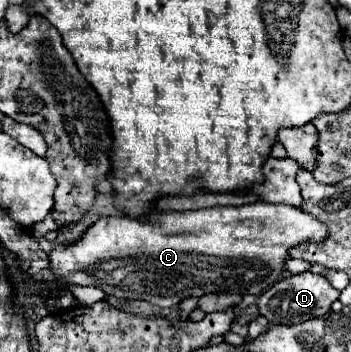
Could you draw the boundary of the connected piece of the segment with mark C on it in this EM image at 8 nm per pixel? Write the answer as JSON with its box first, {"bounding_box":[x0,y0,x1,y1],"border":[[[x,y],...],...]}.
{"bounding_box":[50,203,328,307],"border":[[[254,203],[242,207],[212,207],[198,211],[164,211],[152,213],[148,219],[130,217],[102,217],[98,219],[78,243],[70,247],[56,247],[50,253],[50,271],[60,287],[92,285],[110,297],[144,299],[158,307],[174,307],[186,297],[202,297],[206,293],[240,293],[262,295],[276,281],[282,279],[288,251],[308,241],[322,243],[328,237],[326,225],[292,205]]]}

